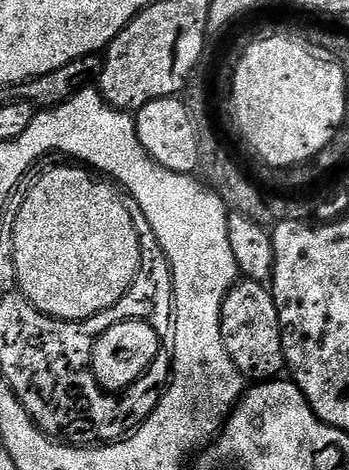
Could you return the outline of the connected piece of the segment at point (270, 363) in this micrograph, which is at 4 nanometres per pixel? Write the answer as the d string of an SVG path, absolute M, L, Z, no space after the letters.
M245 278L237 281L220 308L220 319L226 350L247 379L254 382L272 380L285 371L280 313L271 289L265 283Z

